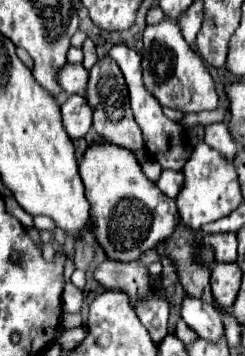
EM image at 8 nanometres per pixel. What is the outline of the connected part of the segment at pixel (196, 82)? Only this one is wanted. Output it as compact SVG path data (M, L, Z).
M170 18L162 20L160 24L148 26L144 30L142 72L144 72L144 86L162 106L180 110L184 114L218 108L218 94L210 72L206 70L202 58L180 36L180 28Z

